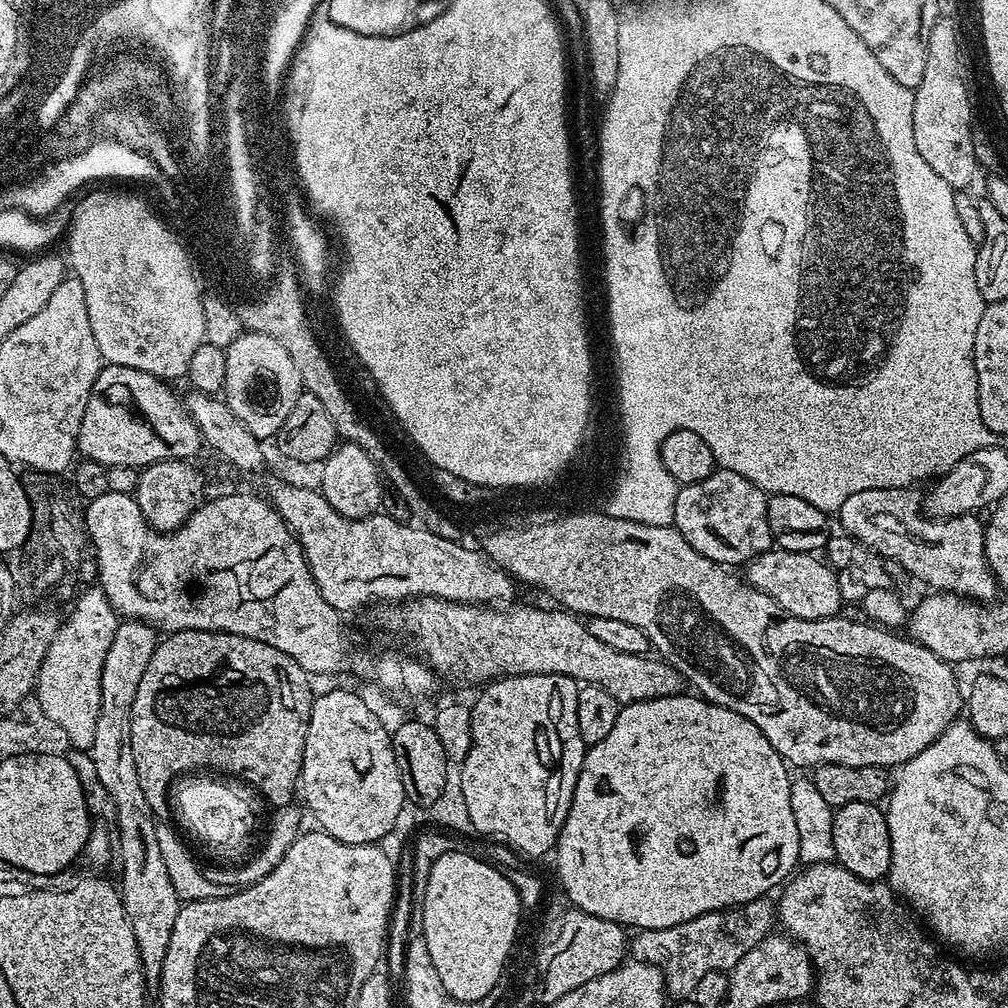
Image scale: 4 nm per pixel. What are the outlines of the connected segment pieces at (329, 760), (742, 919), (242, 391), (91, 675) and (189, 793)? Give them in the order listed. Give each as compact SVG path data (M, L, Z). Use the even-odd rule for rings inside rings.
M336 688L333 692L324 692L315 697L310 710L310 730L306 730L306 750L304 751L304 761L300 771L299 787L304 792L304 800L308 803L308 808L312 811L312 816L317 820L319 827L325 832L329 832L334 838L338 838L347 844L375 844L382 839L386 833L397 827L395 819L399 811L402 810L406 803L404 787L402 786L402 774L398 774L398 762L394 758L392 749L392 737L390 735L389 725L384 725L376 717L376 712L359 696L356 692L347 692L344 688Z
M761 898L745 904L737 904L734 908L723 908L717 912L707 912L690 922L682 922L669 928L646 928L637 931L630 940L630 956L633 961L642 964L652 964L664 975L664 991L676 1000L687 1000L691 997L698 981L711 972L731 972L734 966L758 942L762 942L773 931L776 919L776 906L771 899Z
M247 330L241 331L240 336L224 349L224 353L226 378L222 389L223 400L230 410L234 410L234 414L238 414L254 438L261 442L271 441L304 391L304 383L294 361L280 343L274 342L274 338Z
M98 586L85 588L71 608L68 621L55 629L48 644L34 696L40 699L39 711L55 722L63 739L69 745L72 743L80 750L87 750L92 745L94 722L100 705L100 667L106 658L106 650L110 650L118 617Z
M192 774L181 779L170 796L171 811L174 816L176 812L175 823L182 832L184 827L183 835L204 852L228 852L245 847L244 839L252 828L252 808L247 798L220 780L199 780L196 776L199 775Z

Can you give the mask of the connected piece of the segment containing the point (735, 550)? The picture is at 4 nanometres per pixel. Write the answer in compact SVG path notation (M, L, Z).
M720 468L710 474L710 478L702 478L702 482L683 485L677 491L674 502L674 518L672 524L677 532L698 550L706 558L710 558L715 564L736 566L732 564L747 565L758 554L768 551L773 547L770 534L770 522L766 518L768 509L768 496L754 482L742 478L742 474L734 474L730 470Z

